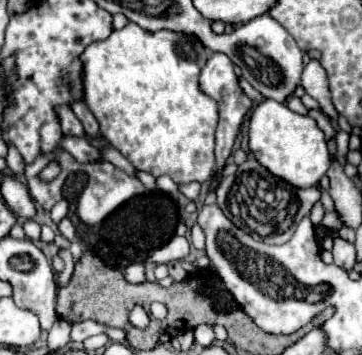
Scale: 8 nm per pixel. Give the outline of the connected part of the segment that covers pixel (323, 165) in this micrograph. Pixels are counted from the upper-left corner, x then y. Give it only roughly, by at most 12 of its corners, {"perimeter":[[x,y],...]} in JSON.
{"perimeter":[[269,99],[253,109],[249,149],[301,189],[331,165],[317,121]]}

